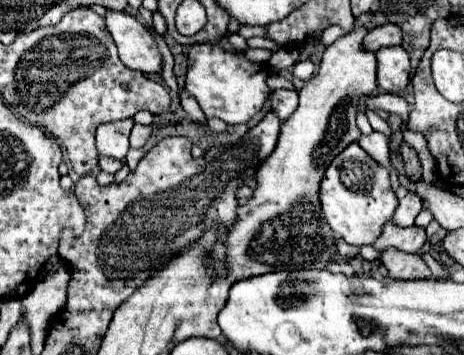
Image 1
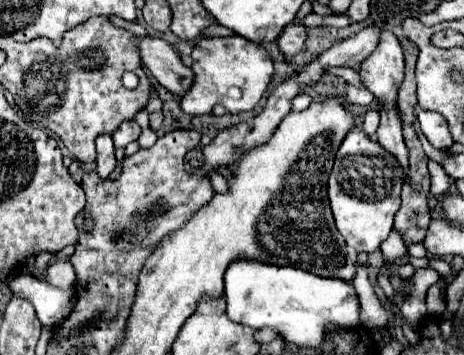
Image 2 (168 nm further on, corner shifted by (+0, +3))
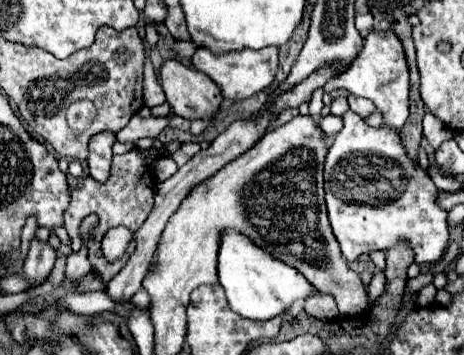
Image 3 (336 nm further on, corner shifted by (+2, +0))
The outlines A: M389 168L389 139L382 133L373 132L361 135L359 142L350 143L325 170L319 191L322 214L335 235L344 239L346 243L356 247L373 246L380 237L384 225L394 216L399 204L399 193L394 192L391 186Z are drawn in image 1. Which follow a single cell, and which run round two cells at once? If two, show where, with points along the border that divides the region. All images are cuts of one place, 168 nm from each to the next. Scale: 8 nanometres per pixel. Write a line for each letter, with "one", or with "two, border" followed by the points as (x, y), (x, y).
A: two, border (359, 142), (378, 163), (388, 168)

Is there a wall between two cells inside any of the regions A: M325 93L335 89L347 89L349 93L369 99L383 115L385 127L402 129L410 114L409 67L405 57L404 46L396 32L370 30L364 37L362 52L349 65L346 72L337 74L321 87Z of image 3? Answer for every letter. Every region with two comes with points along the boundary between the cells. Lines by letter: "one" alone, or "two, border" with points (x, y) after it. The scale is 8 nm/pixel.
A: one

